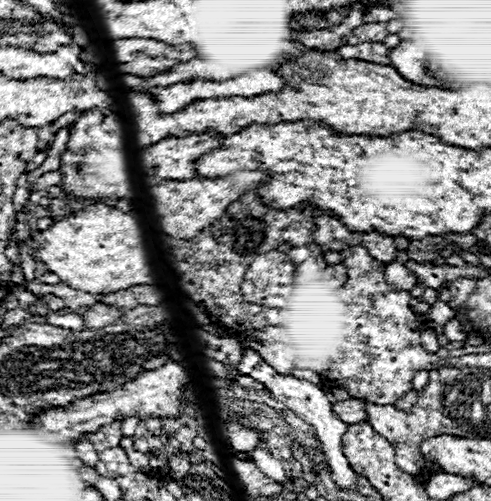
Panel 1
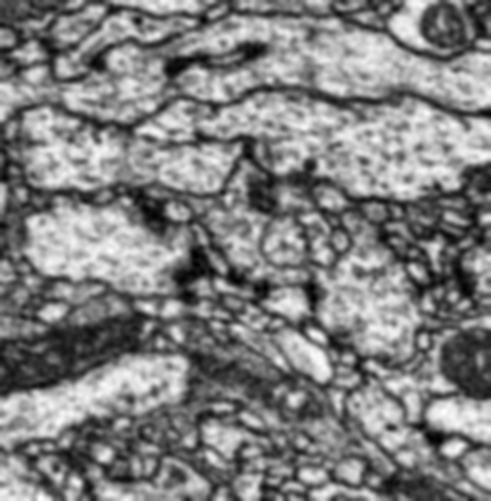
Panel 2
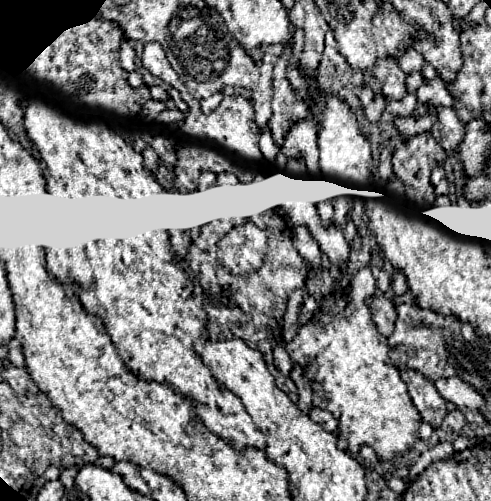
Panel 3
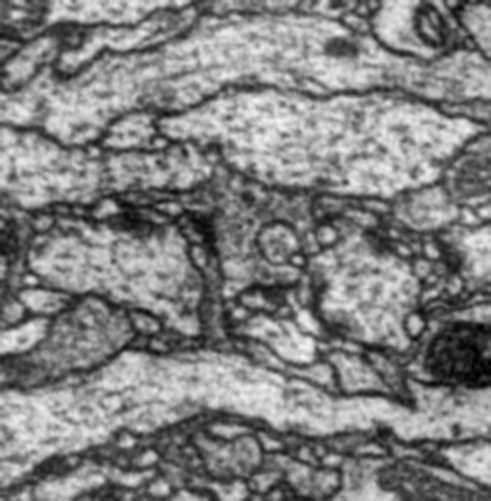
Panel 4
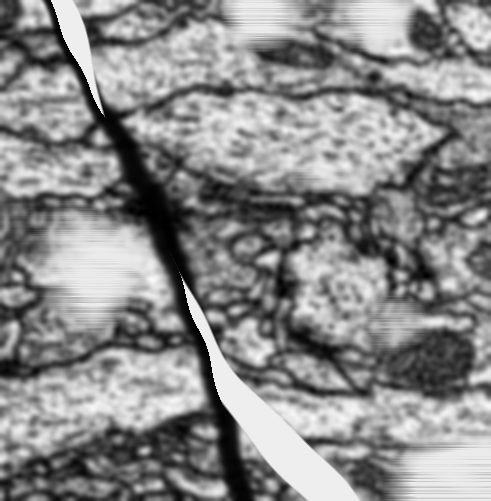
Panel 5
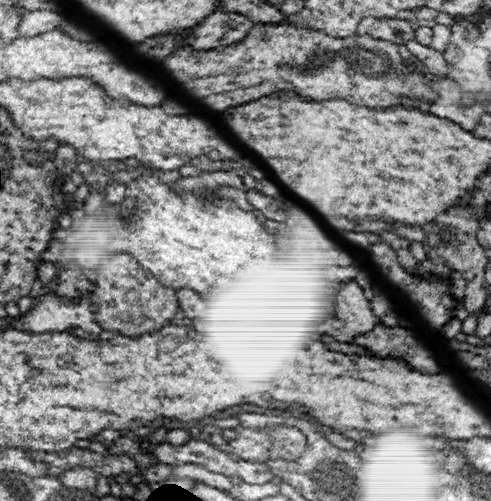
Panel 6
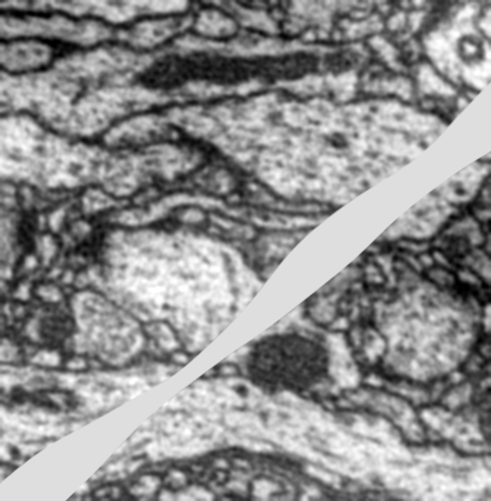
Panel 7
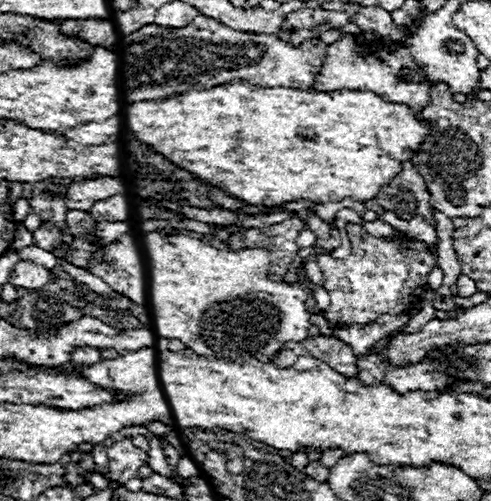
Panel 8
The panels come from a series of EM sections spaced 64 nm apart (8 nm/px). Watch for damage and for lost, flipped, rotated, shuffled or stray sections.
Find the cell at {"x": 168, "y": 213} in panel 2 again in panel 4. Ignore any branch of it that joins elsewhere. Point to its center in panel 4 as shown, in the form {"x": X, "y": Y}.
{"x": 176, "y": 209}

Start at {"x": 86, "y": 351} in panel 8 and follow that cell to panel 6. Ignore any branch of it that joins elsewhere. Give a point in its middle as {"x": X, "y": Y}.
{"x": 50, "y": 314}

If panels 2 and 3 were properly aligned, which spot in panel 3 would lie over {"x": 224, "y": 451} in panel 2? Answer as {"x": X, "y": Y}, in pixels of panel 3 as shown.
{"x": 425, "y": 169}

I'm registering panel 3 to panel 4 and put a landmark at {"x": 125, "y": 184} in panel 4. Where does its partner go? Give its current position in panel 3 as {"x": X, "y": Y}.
{"x": 288, "y": 410}

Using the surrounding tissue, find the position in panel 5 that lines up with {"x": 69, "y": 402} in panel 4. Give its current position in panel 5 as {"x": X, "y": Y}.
{"x": 52, "y": 398}

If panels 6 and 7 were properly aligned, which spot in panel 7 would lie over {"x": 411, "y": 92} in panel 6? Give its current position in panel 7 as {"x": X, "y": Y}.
{"x": 389, "y": 80}

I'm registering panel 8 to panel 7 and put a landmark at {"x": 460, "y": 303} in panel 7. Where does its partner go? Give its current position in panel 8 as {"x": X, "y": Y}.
{"x": 405, "y": 256}

